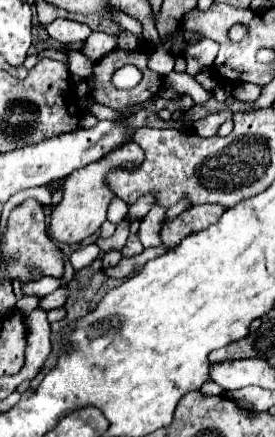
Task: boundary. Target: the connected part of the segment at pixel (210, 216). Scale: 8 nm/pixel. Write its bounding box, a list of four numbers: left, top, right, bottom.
[160,204,224,250]

